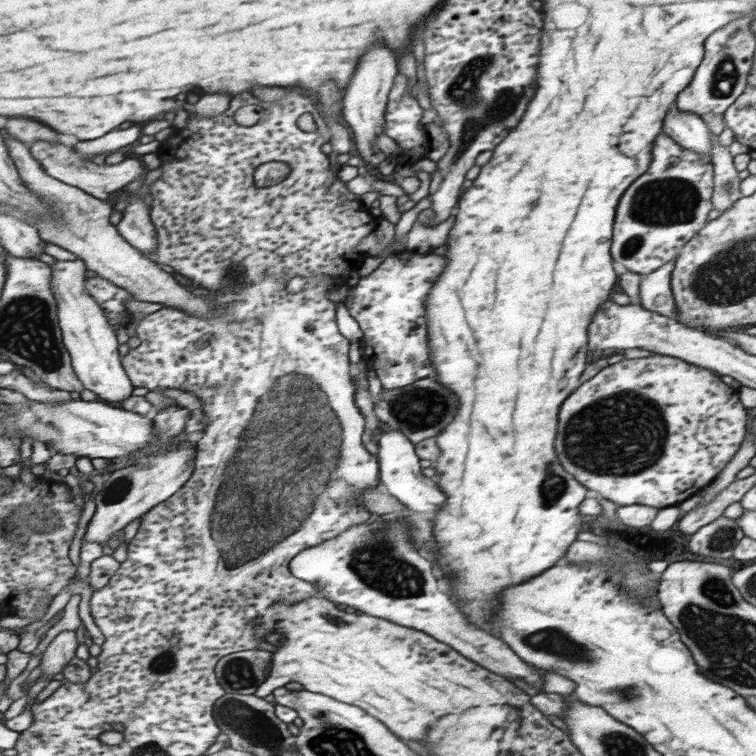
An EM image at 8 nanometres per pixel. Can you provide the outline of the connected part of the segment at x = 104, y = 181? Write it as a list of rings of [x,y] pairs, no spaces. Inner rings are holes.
[[[39,142],[39,144],[33,144],[33,148],[30,148],[32,156],[40,162],[42,168],[46,170],[51,177],[61,180],[63,183],[74,185],[76,188],[81,188],[84,192],[90,193],[92,196],[98,197],[100,200],[106,201],[109,196],[117,190],[122,190],[127,184],[133,182],[133,180],[139,180],[145,174],[145,166],[131,158],[131,160],[125,160],[121,164],[95,164],[91,160],[83,160],[73,148],[69,146],[53,146],[53,144],[47,144],[47,142]]]

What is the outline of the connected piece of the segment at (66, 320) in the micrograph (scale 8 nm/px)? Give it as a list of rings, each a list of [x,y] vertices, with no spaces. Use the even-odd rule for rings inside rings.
[[[83,259],[55,260],[51,267],[53,267],[51,283],[58,301],[62,336],[72,356],[72,365],[77,376],[98,400],[114,405],[122,403],[123,400],[130,398],[135,387],[127,375],[126,365],[123,364],[122,356],[119,354],[119,340],[110,317],[107,316],[106,310],[86,292],[86,262]]]

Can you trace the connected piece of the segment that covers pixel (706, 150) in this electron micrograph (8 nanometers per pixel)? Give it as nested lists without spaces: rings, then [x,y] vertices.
[[[671,106],[663,120],[662,132],[683,148],[697,152],[703,159],[711,159],[711,139],[707,125],[691,112],[679,112]]]

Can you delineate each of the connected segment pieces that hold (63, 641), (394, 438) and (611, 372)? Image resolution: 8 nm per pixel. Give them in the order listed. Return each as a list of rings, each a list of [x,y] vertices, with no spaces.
[[[75,630],[61,631],[42,654],[40,676],[46,677],[47,681],[53,681],[53,676],[63,673],[64,669],[76,658],[79,645]]]
[[[383,428],[379,430],[379,448],[377,456],[379,461],[380,484],[383,490],[395,497],[407,509],[415,512],[427,512],[435,515],[439,507],[446,502],[446,493],[433,478],[427,478],[421,475],[421,466],[419,458],[414,452],[414,445],[406,440],[406,437],[400,430]]]
[[[653,354],[635,359],[622,359],[607,365],[575,394],[567,396],[563,412],[559,412],[559,440],[555,452],[563,460],[563,468],[587,490],[599,492],[601,498],[619,507],[629,505],[663,508],[677,505],[691,494],[697,494],[719,470],[734,458],[744,440],[747,414],[737,400],[733,386],[725,386],[713,372],[689,364],[673,356]]]

